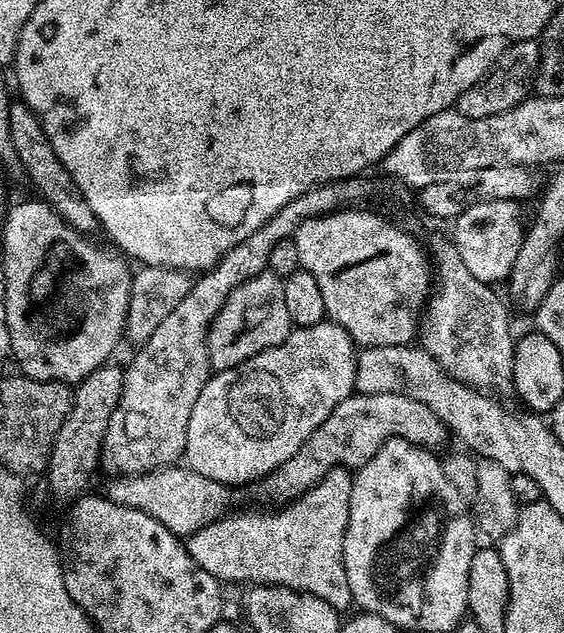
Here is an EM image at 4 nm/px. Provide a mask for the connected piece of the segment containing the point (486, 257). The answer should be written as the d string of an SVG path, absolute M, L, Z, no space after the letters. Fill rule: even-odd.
M485 200L472 204L462 212L452 224L452 239L464 266L472 270L480 282L491 286L505 281L512 270L512 262L516 262L516 254L522 245L524 224L518 221L519 205L513 200Z

